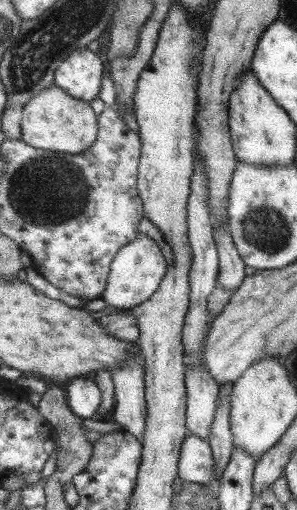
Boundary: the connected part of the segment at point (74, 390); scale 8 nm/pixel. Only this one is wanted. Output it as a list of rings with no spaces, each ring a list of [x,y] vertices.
[[[91,378],[73,379],[63,387],[69,410],[77,418],[93,418],[99,406],[100,392]]]

